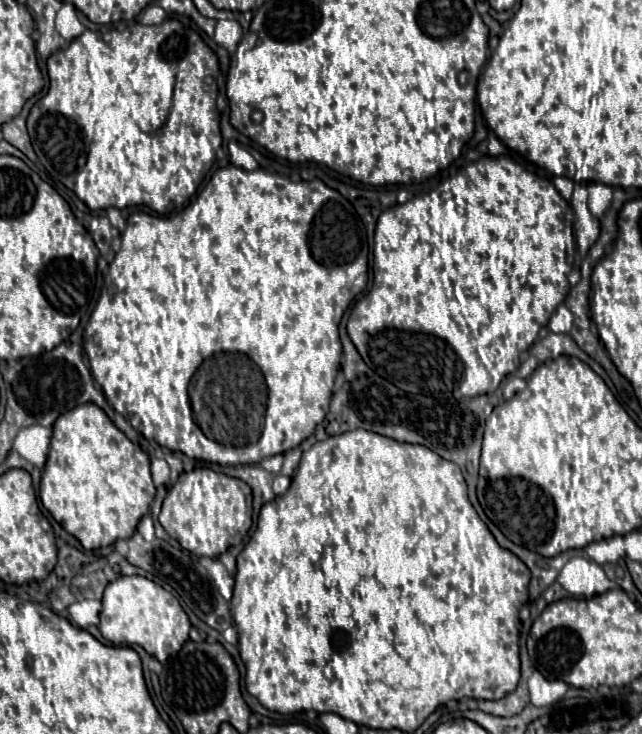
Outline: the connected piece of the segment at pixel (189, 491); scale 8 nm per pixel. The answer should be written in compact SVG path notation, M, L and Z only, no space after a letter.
M200 467L180 473L178 481L168 489L158 521L166 533L184 549L198 557L218 557L228 547L242 543L252 525L252 491L242 479L214 473Z

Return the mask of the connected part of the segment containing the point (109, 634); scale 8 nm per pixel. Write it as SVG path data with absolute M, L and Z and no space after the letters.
M122 575L104 589L98 629L110 643L140 645L160 663L166 663L166 659L180 649L180 639L182 645L188 641L190 619L180 607L178 599L154 581L140 575Z

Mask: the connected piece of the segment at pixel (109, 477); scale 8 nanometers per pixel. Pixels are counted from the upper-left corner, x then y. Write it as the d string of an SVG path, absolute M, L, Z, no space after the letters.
M78 405L58 417L52 425L52 443L48 461L40 481L40 499L50 515L72 533L84 549L100 549L112 545L116 539L126 539L136 531L138 521L150 511L154 499L154 483L150 477L150 463L146 453L140 451L112 421L98 409L98 405Z

